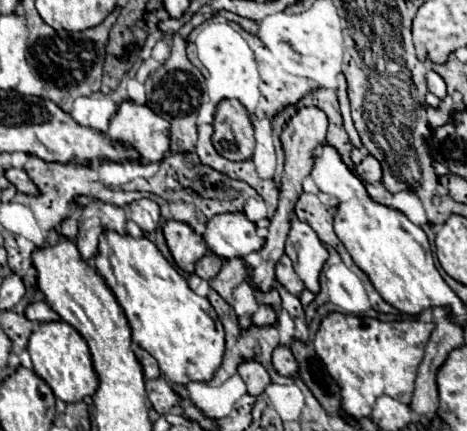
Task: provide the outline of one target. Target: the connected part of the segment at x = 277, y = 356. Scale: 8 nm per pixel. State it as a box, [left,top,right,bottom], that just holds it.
[272,346,298,376]

